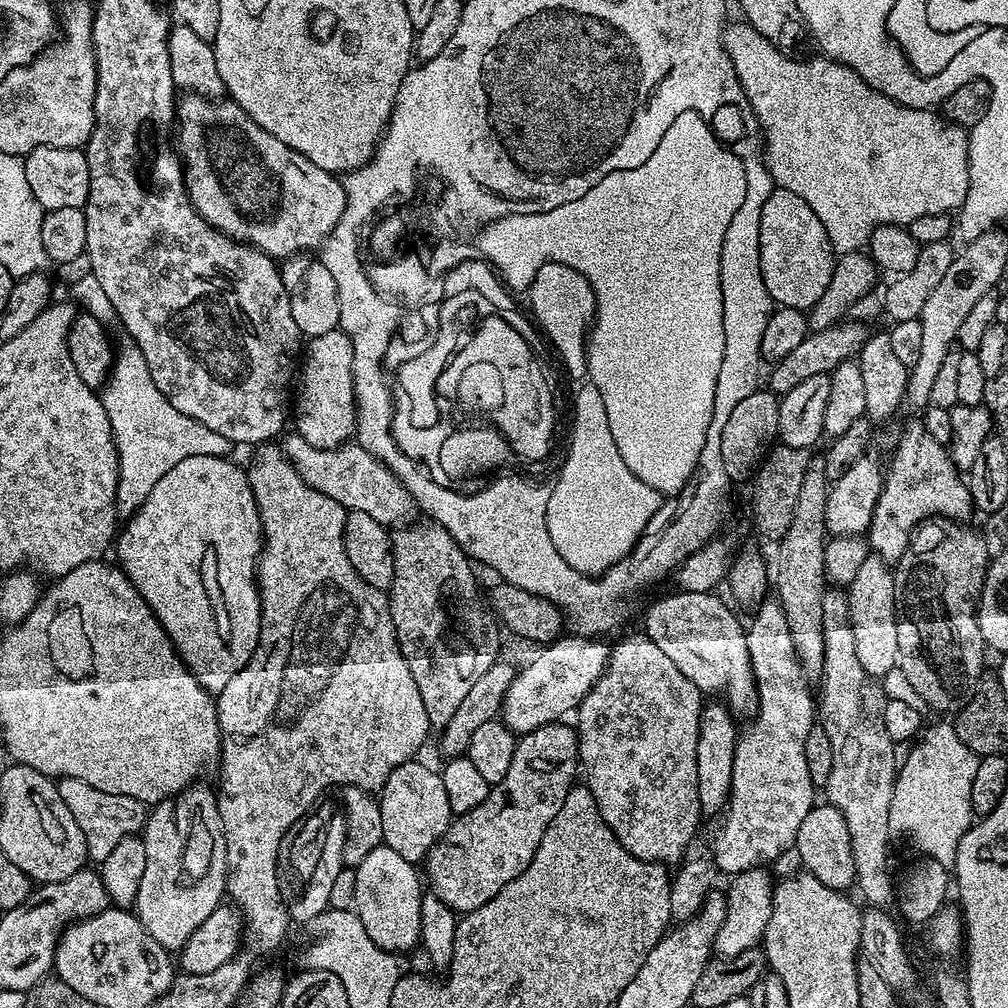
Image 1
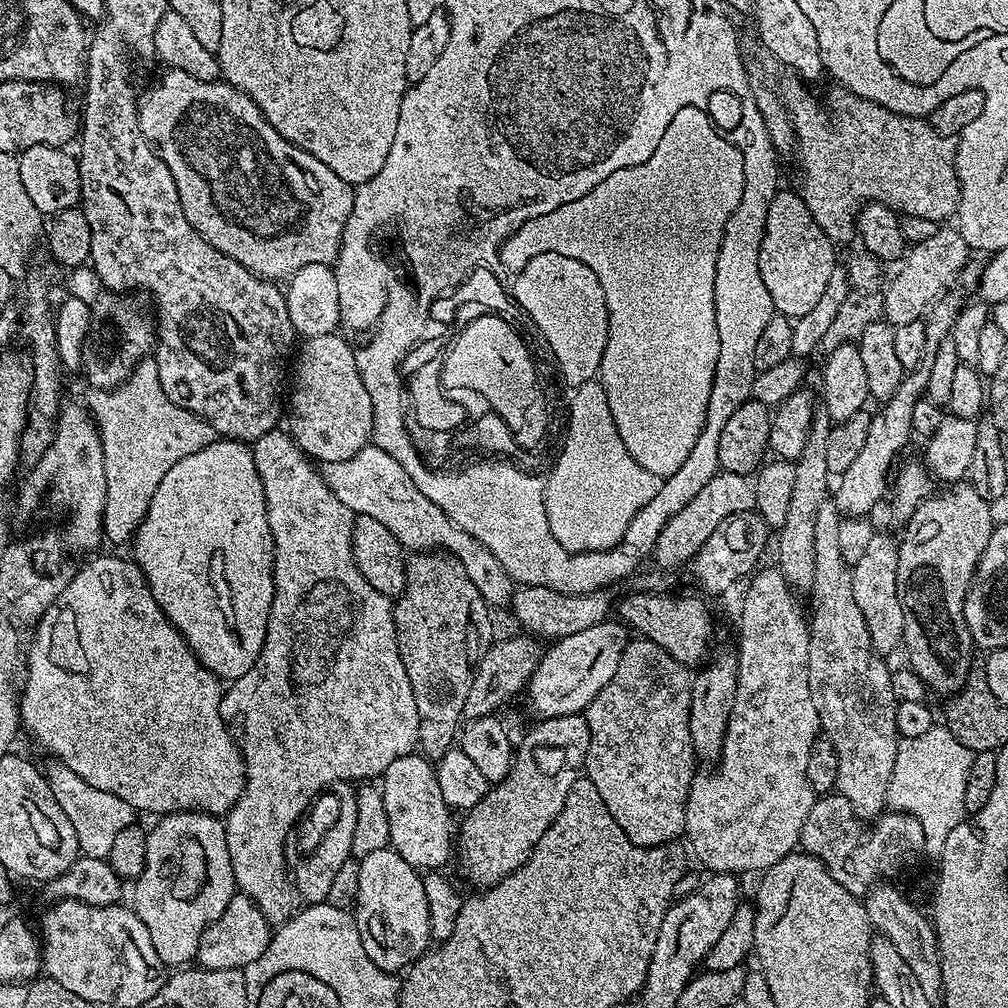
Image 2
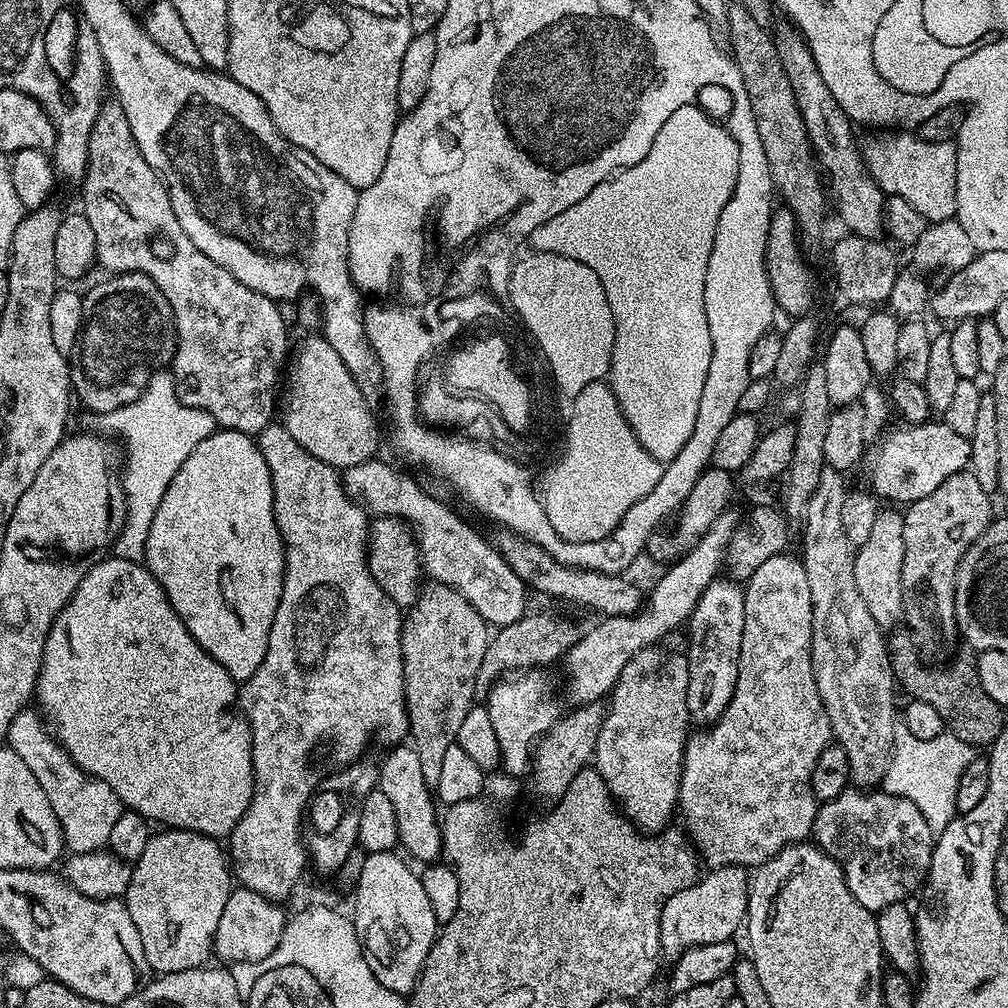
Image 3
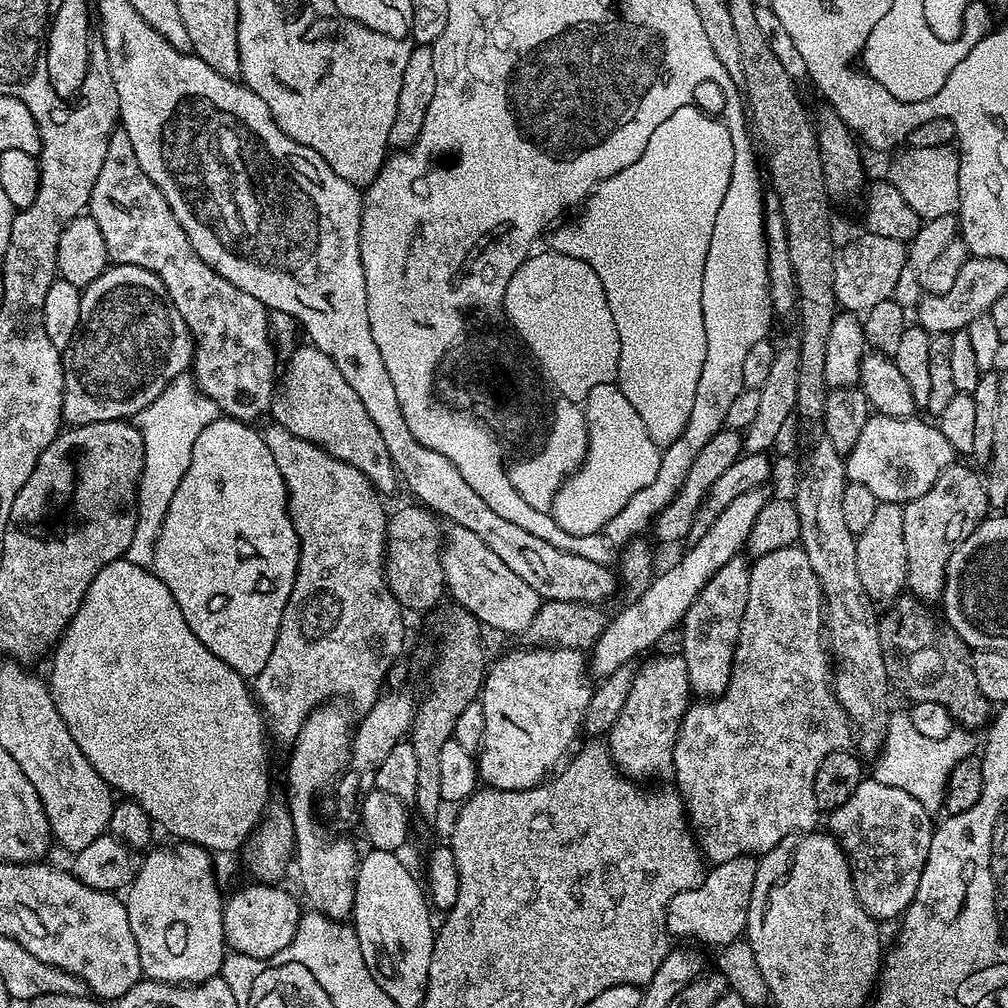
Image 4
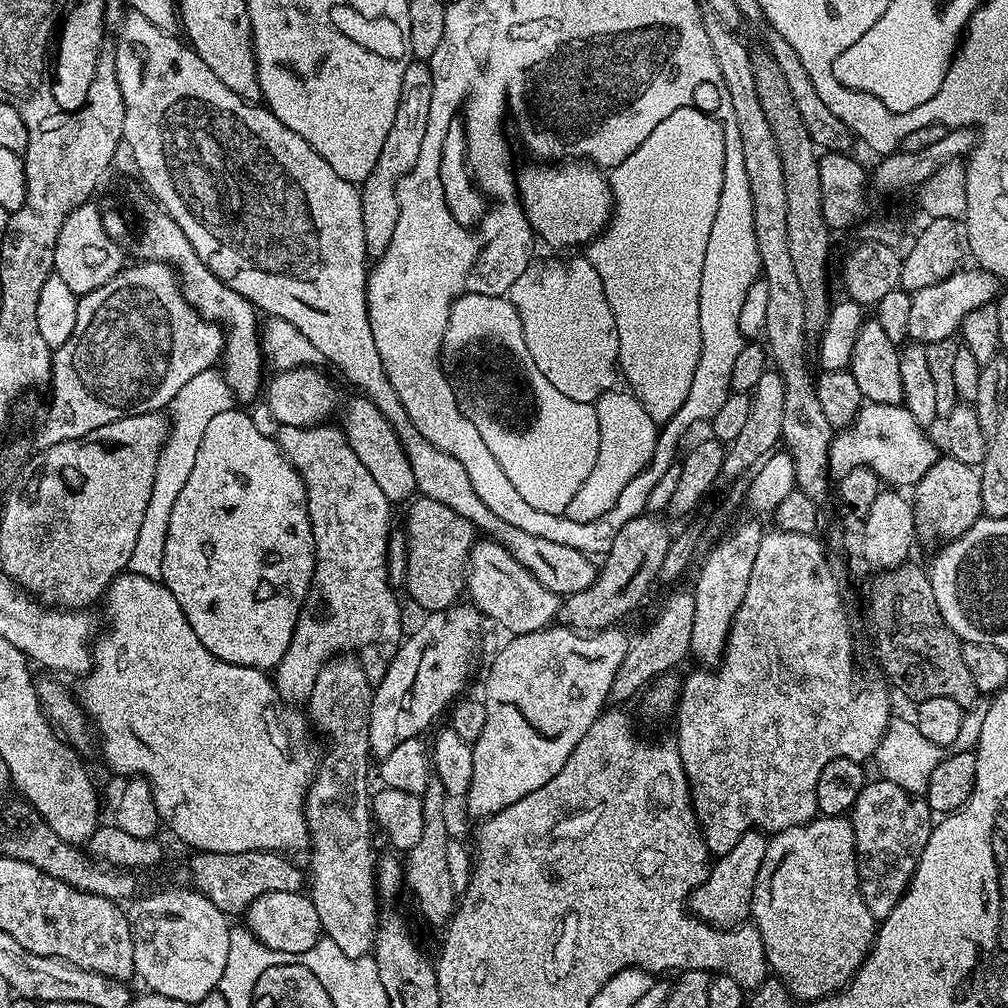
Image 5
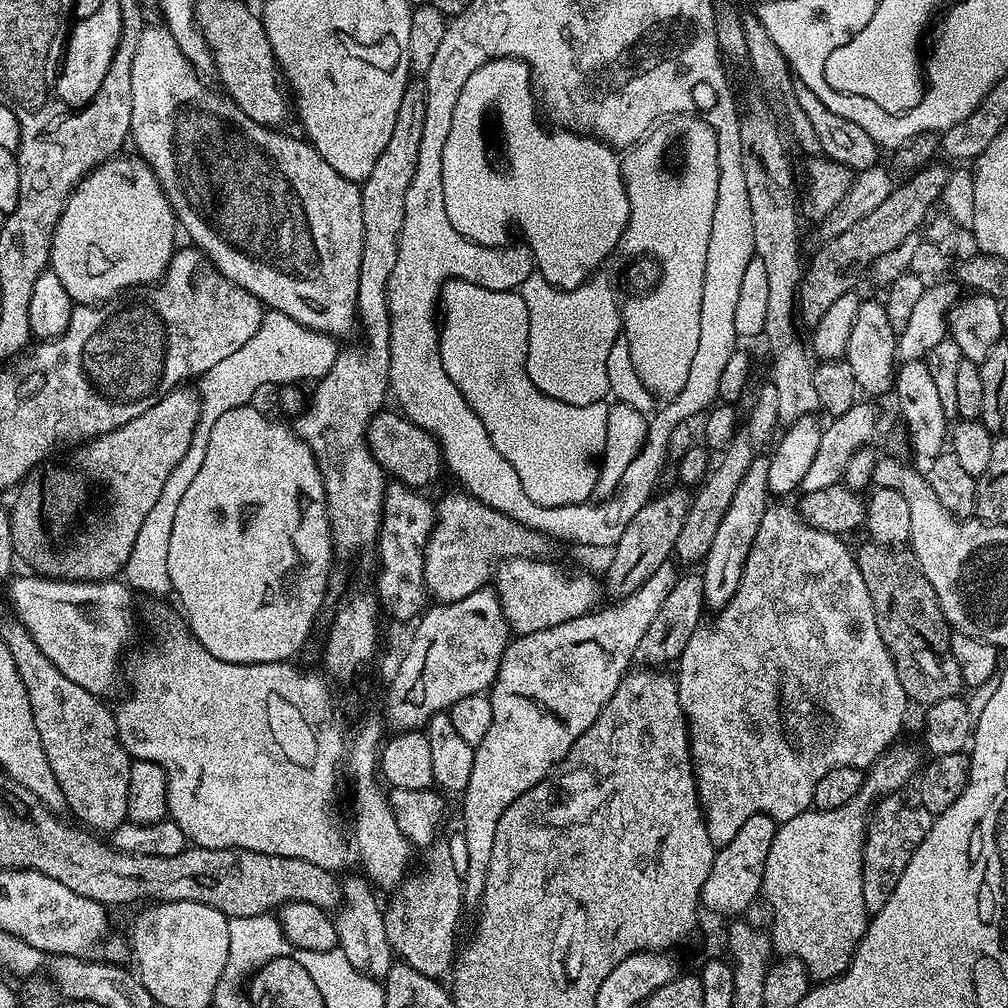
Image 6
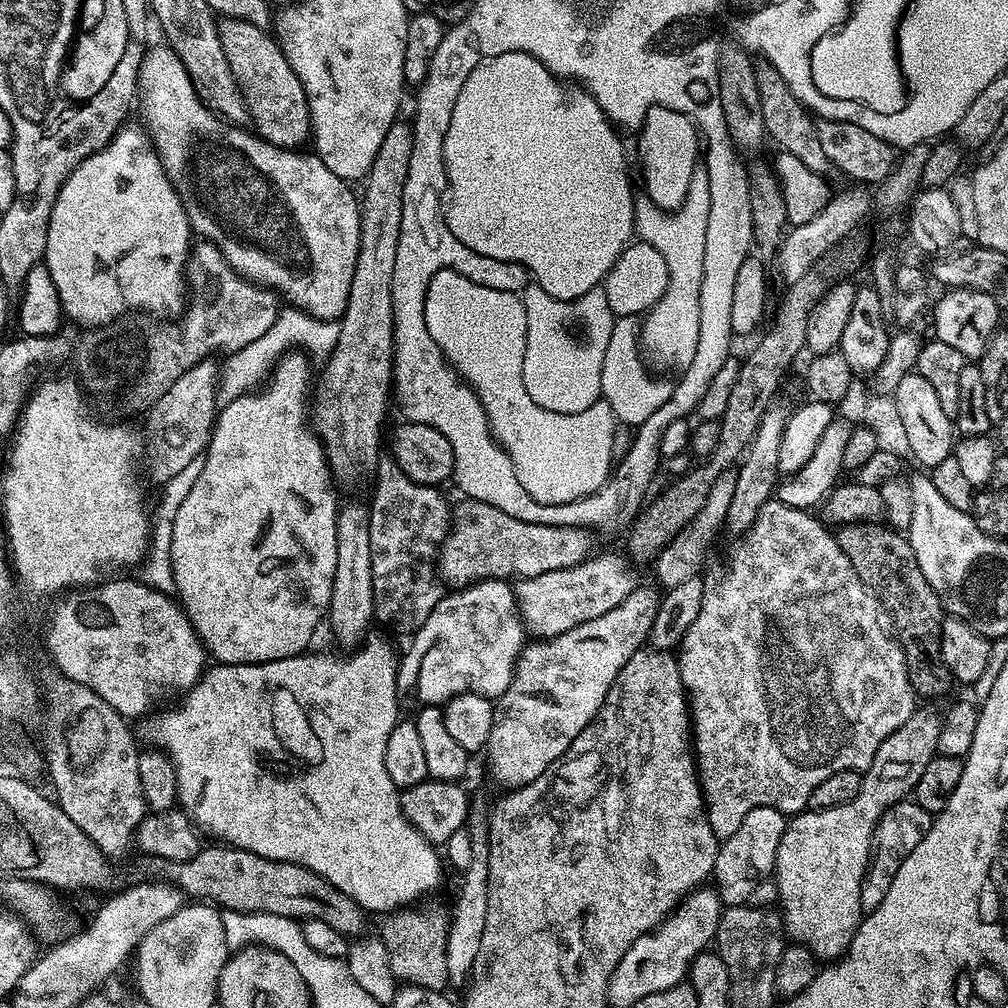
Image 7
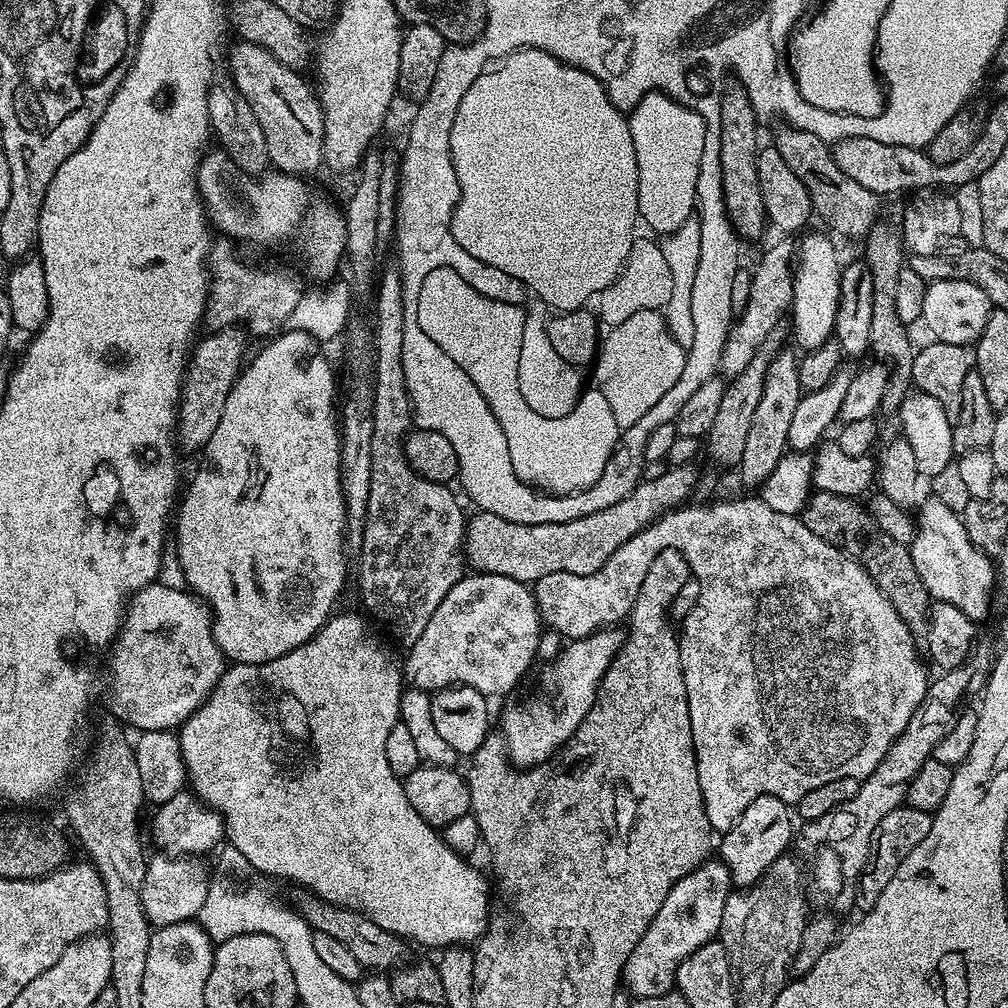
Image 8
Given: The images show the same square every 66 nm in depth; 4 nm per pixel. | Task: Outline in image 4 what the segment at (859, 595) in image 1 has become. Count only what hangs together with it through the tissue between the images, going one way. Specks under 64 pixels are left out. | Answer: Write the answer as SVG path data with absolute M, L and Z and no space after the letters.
M882 504L874 510L870 526L856 536L856 561L858 578L873 602L895 601L905 591L908 583L908 563L906 562L906 534L902 534L904 510L898 504Z

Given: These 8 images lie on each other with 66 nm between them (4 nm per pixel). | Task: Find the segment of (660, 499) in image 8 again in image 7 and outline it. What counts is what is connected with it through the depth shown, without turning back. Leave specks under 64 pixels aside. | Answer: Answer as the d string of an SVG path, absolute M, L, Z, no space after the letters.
M467 498L461 501L451 509L451 528L438 557L438 576L453 589L467 588L478 580L546 574L550 570L583 564L593 555L593 533L589 529L522 522L522 518L514 518L506 514L506 510L498 510L498 506L490 506L490 502Z

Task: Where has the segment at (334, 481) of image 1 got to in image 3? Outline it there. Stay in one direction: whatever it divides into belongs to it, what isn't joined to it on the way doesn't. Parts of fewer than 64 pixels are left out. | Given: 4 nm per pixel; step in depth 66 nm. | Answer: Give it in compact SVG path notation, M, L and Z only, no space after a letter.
M373 458L353 468L343 469L342 479L348 495L363 504L369 513L376 516L396 516L407 522L416 537L416 545L420 547L423 571L427 575L429 572L433 581L450 585L458 590L474 606L474 610L482 614L482 618L490 626L503 626L521 620L530 608L529 589L522 582L522 578L518 578L518 574L510 570L510 566L502 559L495 547L489 541L487 544L458 513L451 512L438 497L431 496L424 488L419 488L414 477L399 472L394 465L380 459Z

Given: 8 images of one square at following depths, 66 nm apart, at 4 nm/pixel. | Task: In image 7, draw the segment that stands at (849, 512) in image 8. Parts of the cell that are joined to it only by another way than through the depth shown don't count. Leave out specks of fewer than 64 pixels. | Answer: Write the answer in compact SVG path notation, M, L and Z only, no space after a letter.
M883 523L841 524L834 535L838 546L842 546L842 554L850 558L850 566L854 566L858 578L862 578L890 621L891 631L904 651L910 682L917 697L940 696L948 687L953 687L952 675L936 659L940 655L940 622L946 615L944 605L930 582L926 582L926 574L922 574L918 566L908 536Z

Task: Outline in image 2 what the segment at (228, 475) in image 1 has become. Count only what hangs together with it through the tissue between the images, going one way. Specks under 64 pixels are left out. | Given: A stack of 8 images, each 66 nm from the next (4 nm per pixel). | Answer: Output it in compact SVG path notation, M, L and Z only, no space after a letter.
M218 438L210 446L202 446L202 450L194 450L194 454L186 454L179 462L174 462L166 474L162 474L162 482L154 490L150 498L150 506L146 510L146 518L141 522L140 529L130 545L131 559L138 565L144 575L144 581L148 583L148 589L154 594L154 602L166 614L166 618L184 636L188 648L200 659L200 664L212 672L224 682L231 682L242 678L254 662L258 662L258 654L262 650L262 642L266 638L266 626L270 618L270 606L274 600L274 578L272 567L276 551L274 550L274 538L270 534L270 522L266 518L266 494L262 490L262 478L258 478L258 470L254 466L252 449L247 443Z

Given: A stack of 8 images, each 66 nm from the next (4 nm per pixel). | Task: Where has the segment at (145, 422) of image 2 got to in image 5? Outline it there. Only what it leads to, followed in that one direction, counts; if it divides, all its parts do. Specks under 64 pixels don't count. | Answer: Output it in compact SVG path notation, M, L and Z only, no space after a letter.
M216 370L194 374L194 378L190 378L190 382L186 382L186 386L182 386L182 390L178 390L172 399L170 431L160 449L158 470L154 474L154 490L150 490L150 502L142 517L142 527L138 529L138 539L134 554L130 554L127 571L142 574L151 580L160 580L162 553L166 551L166 530L170 530L170 510L174 510L174 502L182 486L186 486L190 470L194 470L194 458L198 458L198 446L202 446L202 434L206 434L206 426L210 426L210 418L229 411L233 404L232 391L228 389L223 375Z

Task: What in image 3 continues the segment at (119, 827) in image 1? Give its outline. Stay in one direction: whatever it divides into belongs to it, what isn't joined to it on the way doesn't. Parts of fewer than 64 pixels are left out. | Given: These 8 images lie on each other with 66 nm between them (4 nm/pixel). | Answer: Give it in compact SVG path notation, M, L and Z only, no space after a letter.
M21 710L10 722L6 741L7 747L16 749L16 753L30 766L38 786L50 801L50 808L60 823L64 835L64 846L69 853L99 852L108 848L108 839L117 824L122 811L118 794L110 790L106 782L88 775L74 762L74 758L65 750L50 731L45 717L39 711Z

